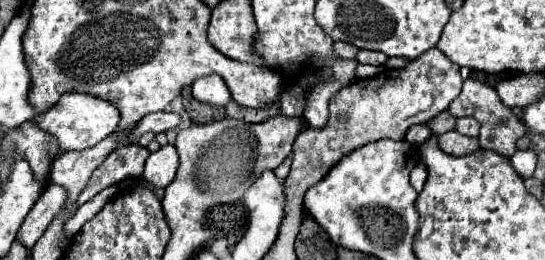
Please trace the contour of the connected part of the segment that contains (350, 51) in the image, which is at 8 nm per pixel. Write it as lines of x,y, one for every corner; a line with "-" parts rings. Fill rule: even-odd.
335,41
333,43
333,53
335,53
335,57
339,57
339,59
355,59
357,57
357,47
353,47
353,45
349,45
349,43
343,43
343,41

